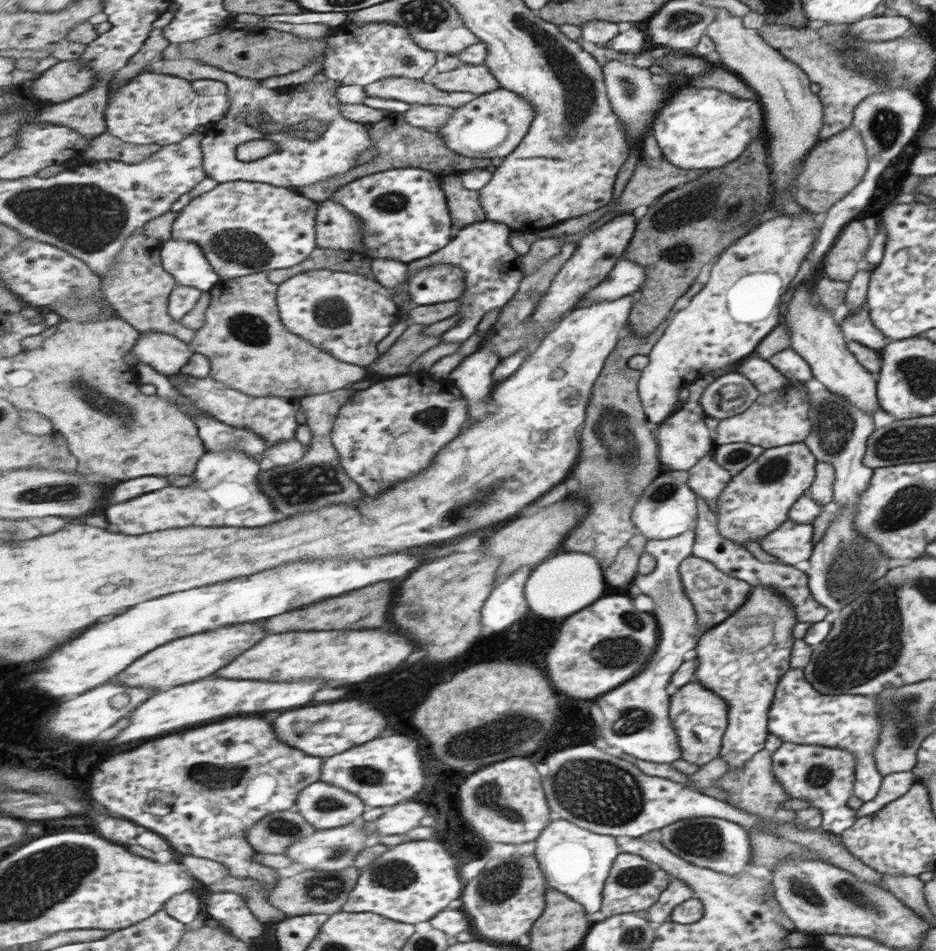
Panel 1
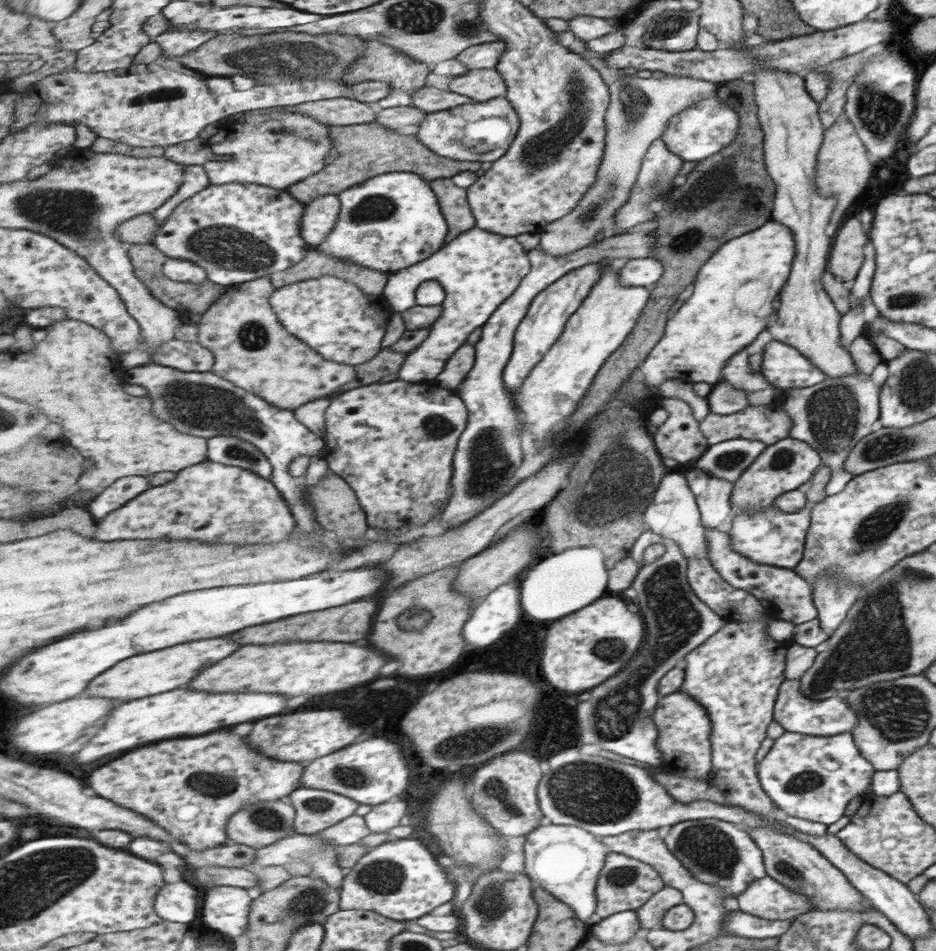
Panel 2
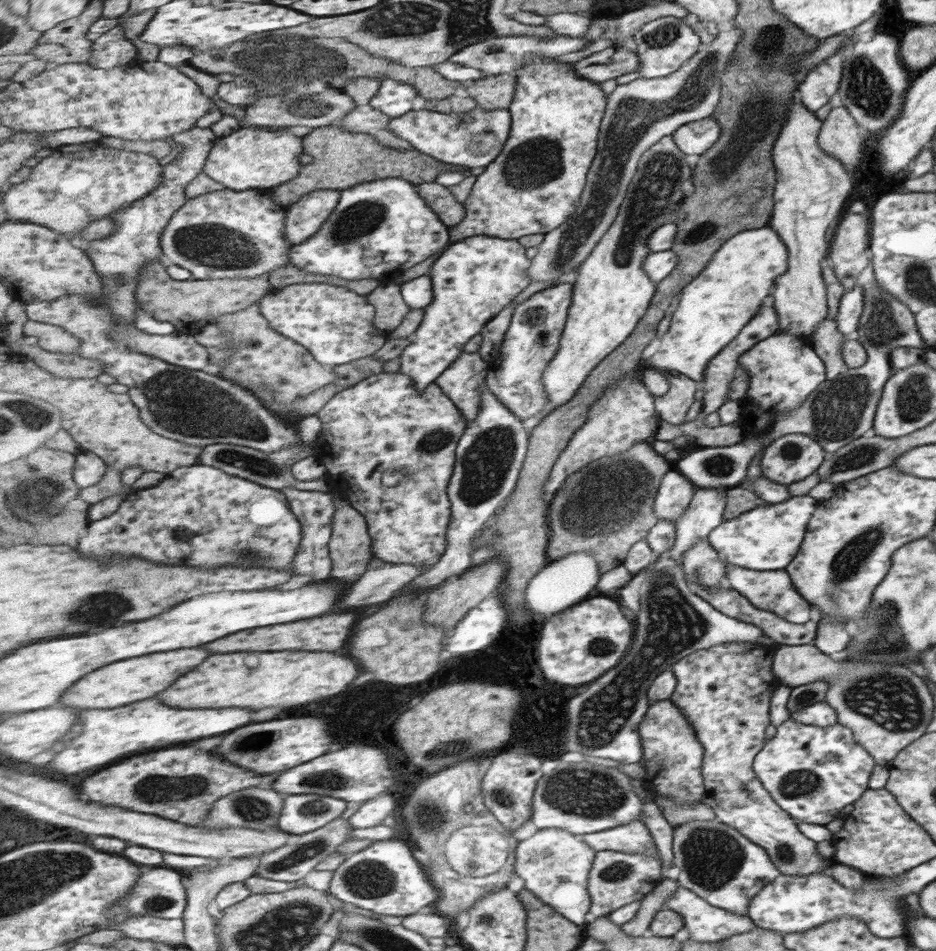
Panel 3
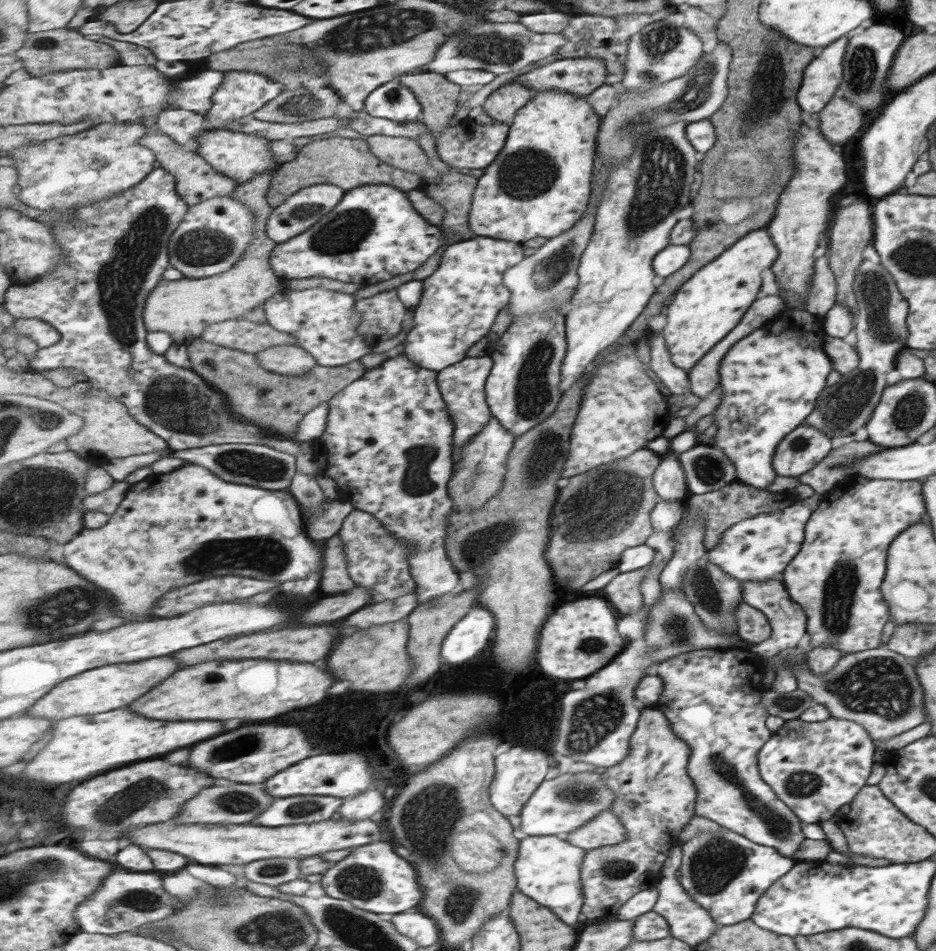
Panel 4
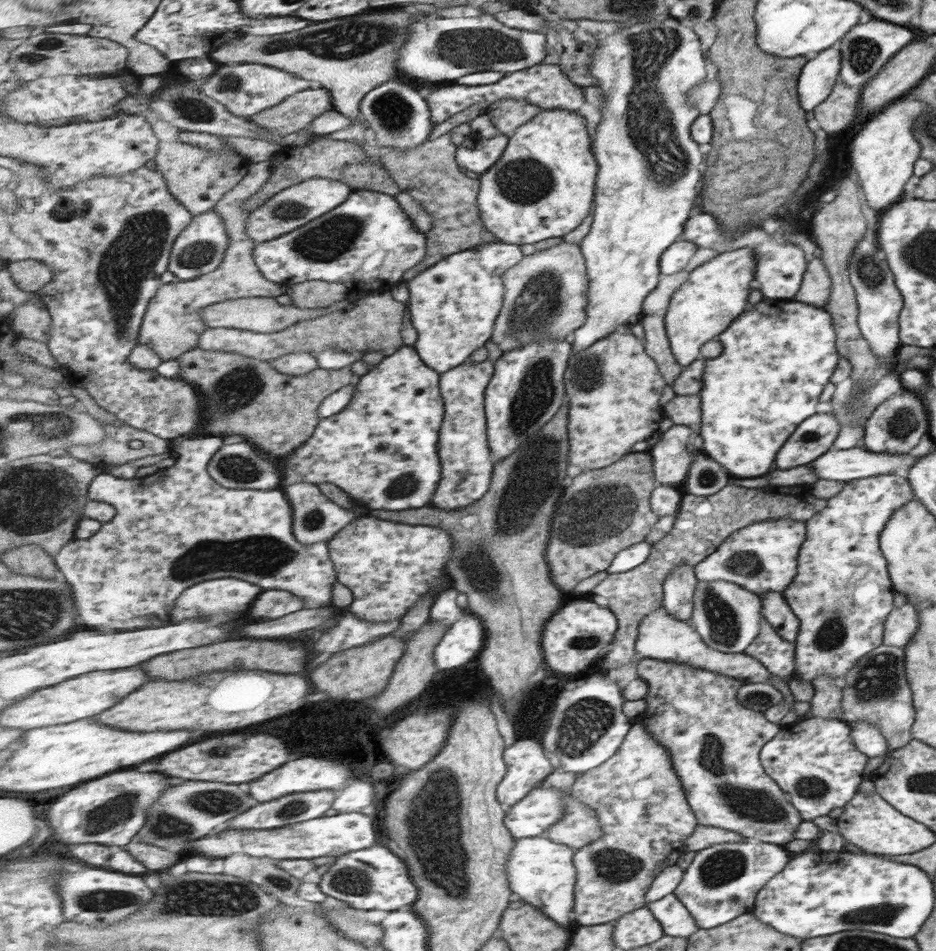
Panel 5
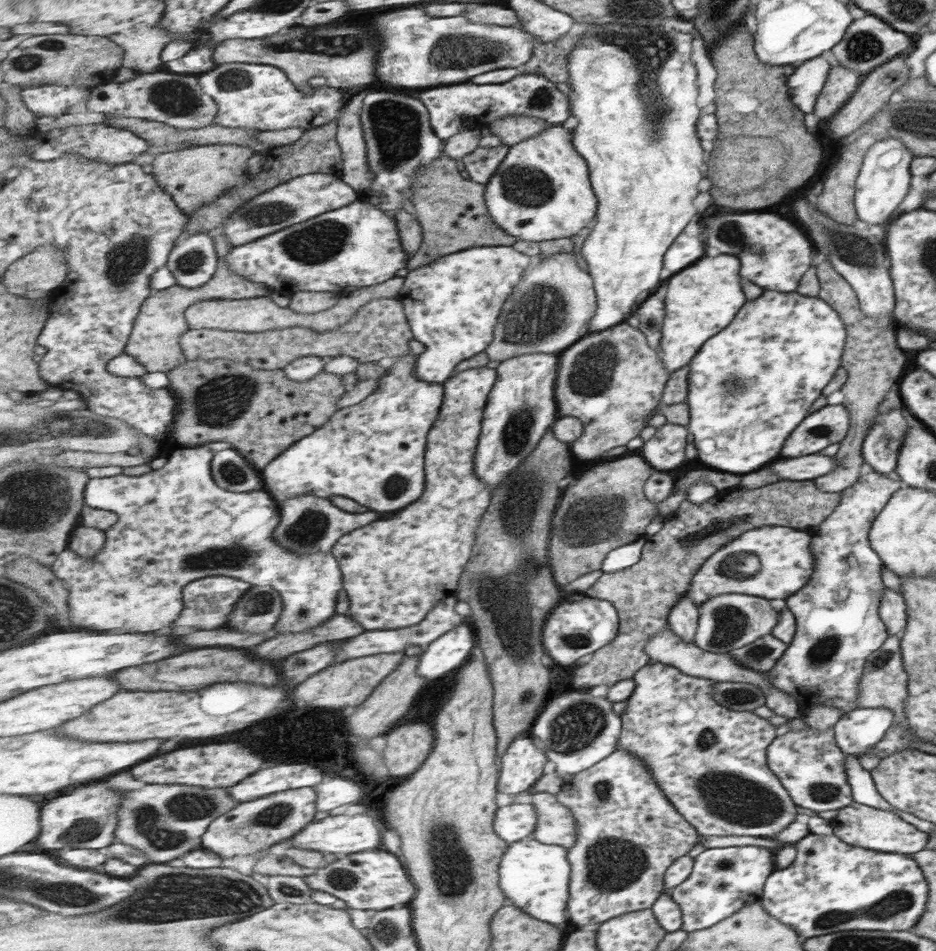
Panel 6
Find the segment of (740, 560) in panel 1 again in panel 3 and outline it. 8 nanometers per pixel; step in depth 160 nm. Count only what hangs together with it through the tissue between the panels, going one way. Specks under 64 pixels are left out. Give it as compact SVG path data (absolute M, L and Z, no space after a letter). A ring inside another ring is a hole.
M726 564L725 584L759 610L776 614L779 618L793 624L803 624L809 620L811 605L800 596L796 588L793 588L791 578L783 569L757 572L733 566L733 564Z

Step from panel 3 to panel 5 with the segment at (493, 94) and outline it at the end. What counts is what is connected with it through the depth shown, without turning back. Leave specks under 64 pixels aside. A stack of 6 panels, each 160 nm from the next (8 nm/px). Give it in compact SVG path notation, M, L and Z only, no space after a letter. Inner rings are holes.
M501 100L490 106L492 123L505 136L511 138L521 126L529 124L529 120L535 120L542 112L540 106L529 104L525 100Z

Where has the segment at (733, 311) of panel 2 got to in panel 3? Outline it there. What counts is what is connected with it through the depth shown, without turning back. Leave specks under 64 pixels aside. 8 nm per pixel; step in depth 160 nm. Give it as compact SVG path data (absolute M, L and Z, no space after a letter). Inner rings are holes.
M767 226L739 232L727 239L700 274L682 289L670 324L661 336L657 350L646 360L645 367L674 371L695 382L701 381L708 361L757 314L771 284L788 268L787 257L784 242Z

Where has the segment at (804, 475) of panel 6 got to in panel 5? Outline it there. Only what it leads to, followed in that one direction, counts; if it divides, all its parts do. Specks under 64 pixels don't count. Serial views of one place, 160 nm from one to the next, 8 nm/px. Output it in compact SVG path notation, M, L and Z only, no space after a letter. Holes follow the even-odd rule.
M853 447L847 450L838 450L829 448L824 452L815 462L809 462L813 466L815 474L819 480L831 481L851 481L859 478L867 478L868 476L877 476L878 474L893 474L895 470L903 468L909 470L917 461L920 456L911 456L911 454L889 454L889 453L876 453L868 451L867 449L860 449Z

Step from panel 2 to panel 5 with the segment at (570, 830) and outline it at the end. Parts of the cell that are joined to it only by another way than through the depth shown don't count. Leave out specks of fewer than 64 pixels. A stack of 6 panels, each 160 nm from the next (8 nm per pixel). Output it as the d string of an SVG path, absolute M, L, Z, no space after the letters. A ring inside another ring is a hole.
M545 835L516 839L516 846L507 863L514 897L523 898L527 904L541 908L547 916L553 916L553 920L557 920L561 926L569 926L569 916L573 912L573 906L576 906L578 870L575 866L575 856L576 850L573 847L552 841Z

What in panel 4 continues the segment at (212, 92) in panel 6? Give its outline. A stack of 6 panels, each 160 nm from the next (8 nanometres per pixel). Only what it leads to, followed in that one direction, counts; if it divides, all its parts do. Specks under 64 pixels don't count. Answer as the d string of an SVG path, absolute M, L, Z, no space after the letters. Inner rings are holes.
M229 72L212 97L213 108L210 111L207 123L208 128L224 130L231 121L243 119L251 115L259 108L265 107L271 100L277 98L283 92L283 84L261 73L237 74L237 72Z

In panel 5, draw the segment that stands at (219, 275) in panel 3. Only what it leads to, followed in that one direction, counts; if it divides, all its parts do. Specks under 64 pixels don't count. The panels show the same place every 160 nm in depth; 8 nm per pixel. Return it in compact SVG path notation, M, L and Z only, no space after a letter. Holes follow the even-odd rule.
M215 209L194 216L192 219L193 222L189 224L189 228L176 238L170 256L170 271L181 281L192 281L216 271L224 262L226 250L232 240L227 232L224 218Z

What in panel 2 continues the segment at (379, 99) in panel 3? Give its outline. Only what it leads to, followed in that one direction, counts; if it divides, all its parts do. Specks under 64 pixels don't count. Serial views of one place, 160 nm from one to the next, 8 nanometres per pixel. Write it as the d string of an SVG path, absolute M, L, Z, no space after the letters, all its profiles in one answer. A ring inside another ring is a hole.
M364 40L366 49L359 60L342 76L346 85L353 86L365 81L383 81L391 86L391 94L377 102L381 109L390 107L413 106L413 94L425 87L429 76L429 64L414 61L407 53L398 51L393 45L383 41Z

